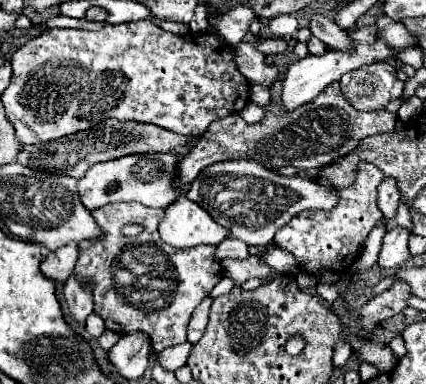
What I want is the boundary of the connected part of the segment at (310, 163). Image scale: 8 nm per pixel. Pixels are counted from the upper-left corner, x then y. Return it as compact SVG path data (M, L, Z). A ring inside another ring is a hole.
M276 81L270 91L268 113L256 125L246 125L240 115L230 115L214 121L200 137L196 147L192 147L190 153L186 153L178 161L176 183L188 185L204 167L226 159L252 159L272 171L278 171L284 165L294 165L298 169L322 167L332 163L332 159L340 159L342 155L354 151L358 141L366 135L392 131L398 119L394 113L386 109L370 113L354 111L354 107L350 107L350 103L340 93L338 83L330 83L328 89L324 89L316 99L296 107L294 111L284 111L280 93L282 81Z

